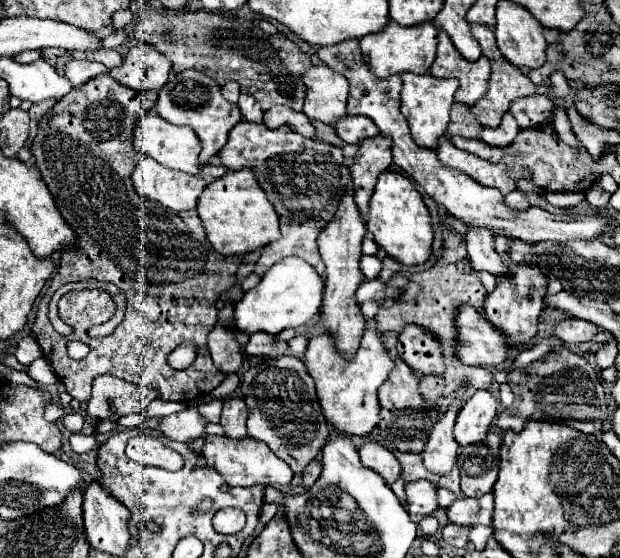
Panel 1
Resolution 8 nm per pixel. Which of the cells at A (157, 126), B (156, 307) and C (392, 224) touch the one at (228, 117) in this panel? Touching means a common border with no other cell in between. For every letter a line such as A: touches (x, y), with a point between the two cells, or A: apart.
A: touches (184, 125)
B: touches (157, 99)
C: apart

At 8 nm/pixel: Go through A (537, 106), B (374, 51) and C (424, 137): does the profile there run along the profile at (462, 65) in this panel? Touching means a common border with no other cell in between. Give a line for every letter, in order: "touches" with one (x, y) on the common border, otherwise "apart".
A: apart
B: touches (435, 51)
C: touches (447, 77)

